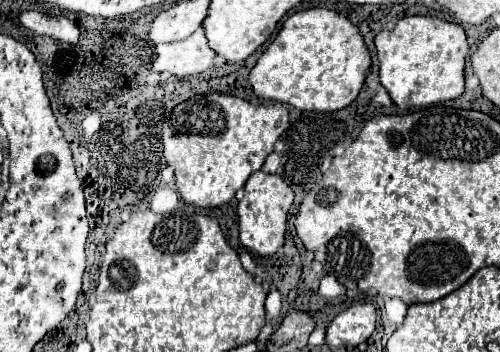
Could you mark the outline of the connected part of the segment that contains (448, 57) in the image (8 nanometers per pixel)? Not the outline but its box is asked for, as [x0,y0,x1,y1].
[374,16,468,112]

